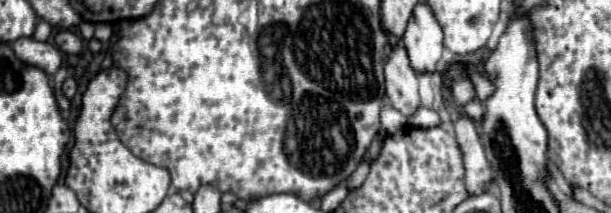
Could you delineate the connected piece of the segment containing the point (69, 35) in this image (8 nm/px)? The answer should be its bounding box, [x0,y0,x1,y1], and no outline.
[55,30,83,54]

